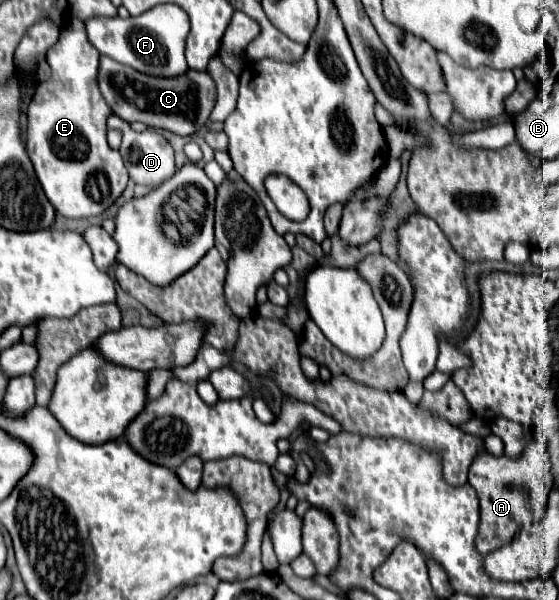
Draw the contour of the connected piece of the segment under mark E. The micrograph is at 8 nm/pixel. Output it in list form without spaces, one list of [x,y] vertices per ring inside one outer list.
[[[77,17],[69,21],[69,25],[61,31],[57,43],[47,51],[47,63],[51,67],[51,77],[43,81],[29,103],[29,131],[27,131],[27,151],[29,159],[35,167],[37,179],[51,201],[51,205],[57,209],[57,213],[65,217],[89,217],[99,215],[107,211],[117,197],[127,187],[127,169],[123,165],[123,159],[119,151],[111,149],[107,143],[107,117],[111,115],[109,105],[99,93],[97,87],[97,67],[99,67],[99,51],[89,43],[85,33],[85,23]]]

